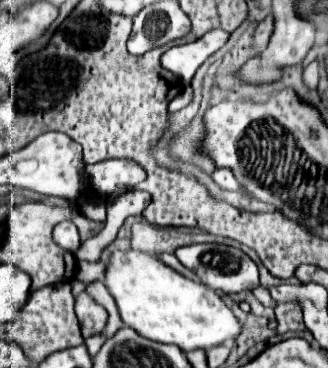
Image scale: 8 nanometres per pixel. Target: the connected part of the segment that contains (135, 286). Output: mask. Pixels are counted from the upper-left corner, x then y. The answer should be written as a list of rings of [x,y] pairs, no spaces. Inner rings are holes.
[[[136,250],[112,252],[104,284],[114,296],[126,326],[134,328],[148,340],[176,344],[184,352],[208,350],[232,342],[244,328],[218,292],[198,280],[184,278],[152,254],[142,254]]]

